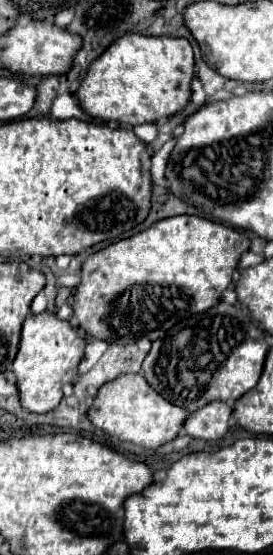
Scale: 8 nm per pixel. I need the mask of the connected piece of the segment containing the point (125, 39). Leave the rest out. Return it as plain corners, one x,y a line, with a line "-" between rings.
123,35
117,43
111,43
101,55
95,59
87,73
79,79
79,89
73,93
79,101
79,107
93,119
115,121
119,125
141,125
165,119
177,111
181,111
189,103
189,83
193,79
193,47
187,39
173,37
145,37
145,35

